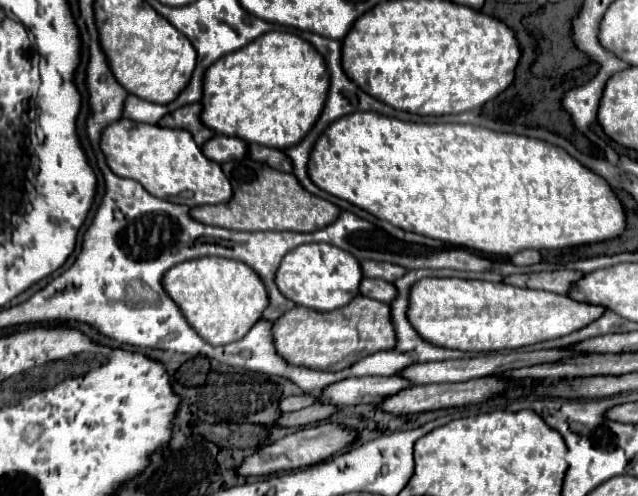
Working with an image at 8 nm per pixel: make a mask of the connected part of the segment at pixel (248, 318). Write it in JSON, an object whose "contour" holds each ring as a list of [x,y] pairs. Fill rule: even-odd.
{"contour":[[[197,258],[165,272],[161,284],[177,302],[185,320],[211,346],[223,346],[241,340],[247,330],[261,320],[267,308],[267,292],[261,278],[247,264],[227,258]]]}

